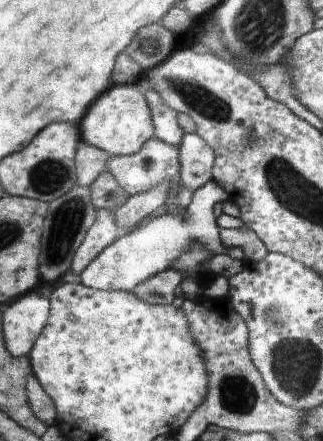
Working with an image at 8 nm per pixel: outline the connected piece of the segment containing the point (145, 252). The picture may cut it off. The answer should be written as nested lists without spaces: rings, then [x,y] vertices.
[[[211,180],[198,188],[186,208],[188,216],[169,213],[157,216],[139,224],[130,232],[122,235],[107,245],[80,274],[81,284],[100,291],[129,291],[134,290],[142,282],[157,273],[166,271],[191,245],[203,243],[213,255],[229,255],[234,259],[245,260],[242,250],[237,247],[226,247],[220,239],[220,229],[216,221],[215,204],[229,200],[229,193],[220,183]]]

